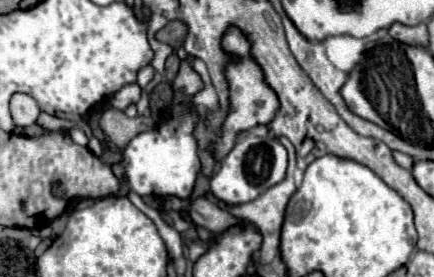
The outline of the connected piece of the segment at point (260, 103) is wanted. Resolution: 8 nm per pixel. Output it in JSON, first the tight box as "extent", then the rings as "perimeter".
{"extent":[209,26,281,160],"perimeter":[[[229,26],[227,32],[223,34],[221,46],[223,46],[225,54],[231,56],[231,62],[225,66],[225,78],[227,78],[227,84],[229,84],[229,112],[223,120],[219,140],[209,144],[209,150],[213,152],[215,160],[223,160],[231,152],[231,148],[235,146],[237,136],[241,132],[247,132],[247,130],[261,126],[261,124],[269,124],[275,118],[275,114],[281,106],[275,90],[265,80],[263,68],[257,64],[257,60],[251,54],[253,42],[247,38],[247,34],[237,26]]]}

